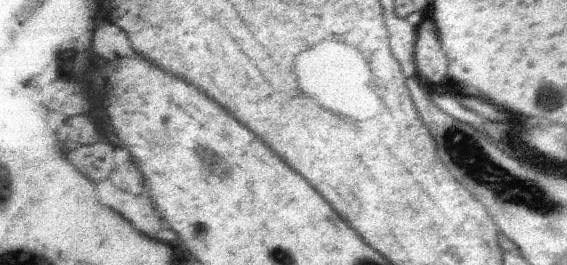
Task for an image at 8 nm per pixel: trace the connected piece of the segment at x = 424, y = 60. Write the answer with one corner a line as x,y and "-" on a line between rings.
423,19
417,28
415,64
418,73
438,85
447,79
448,60
444,55
437,25
433,19

